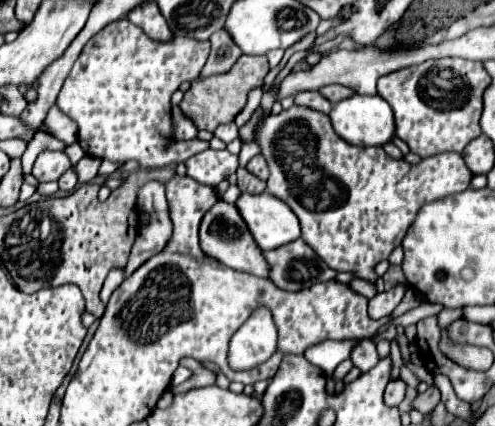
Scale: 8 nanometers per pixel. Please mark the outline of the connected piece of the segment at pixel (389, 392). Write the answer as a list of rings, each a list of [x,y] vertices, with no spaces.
[[[401,378],[389,380],[389,384],[385,388],[385,404],[387,406],[397,406],[405,398],[405,390],[407,390],[407,384]]]

